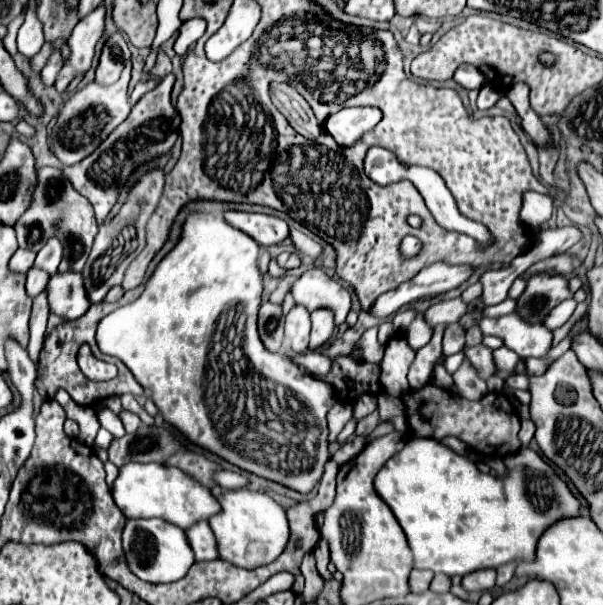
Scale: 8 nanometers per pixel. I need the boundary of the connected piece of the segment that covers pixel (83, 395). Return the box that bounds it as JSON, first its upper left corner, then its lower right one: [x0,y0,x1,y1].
[36,285,144,405]

